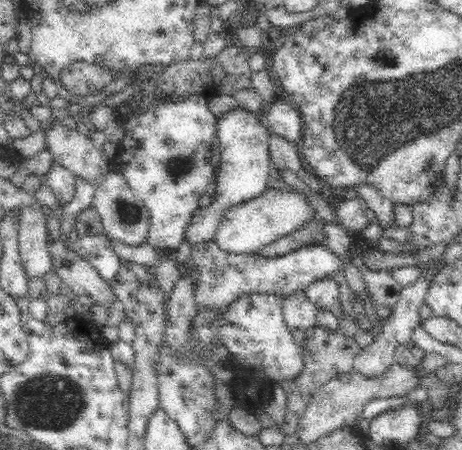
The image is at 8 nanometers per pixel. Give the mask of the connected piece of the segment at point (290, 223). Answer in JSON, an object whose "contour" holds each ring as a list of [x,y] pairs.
{"contour":[[[288,185],[280,189],[274,189],[274,187],[266,189],[253,198],[241,205],[236,205],[224,215],[214,237],[223,250],[230,253],[254,253],[263,245],[268,245],[284,235],[290,235],[317,218],[316,209],[312,209],[310,197],[306,197],[306,193],[296,191]]]}

